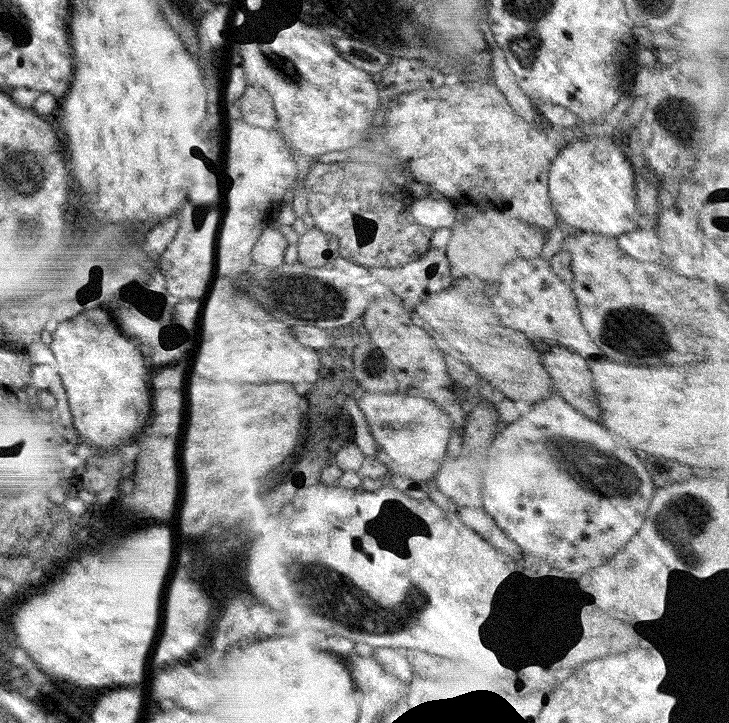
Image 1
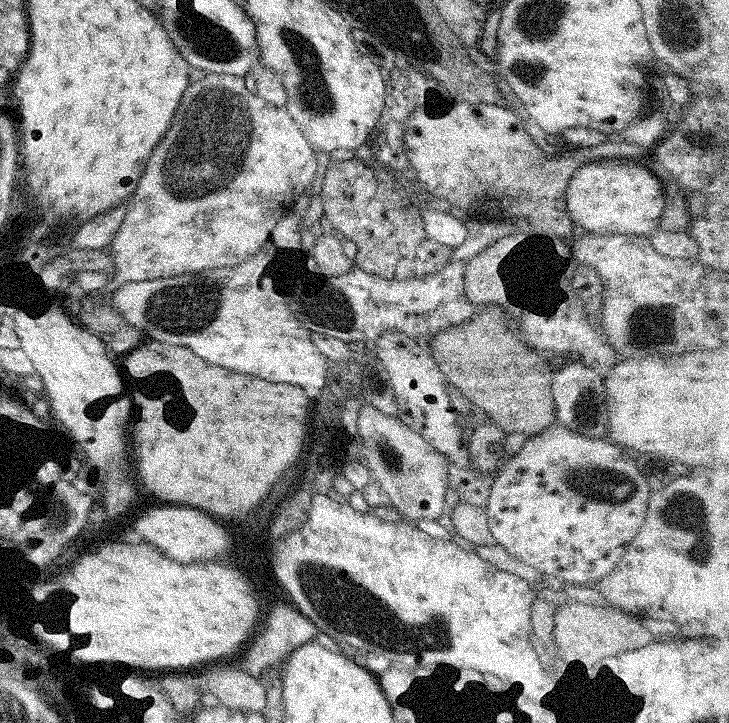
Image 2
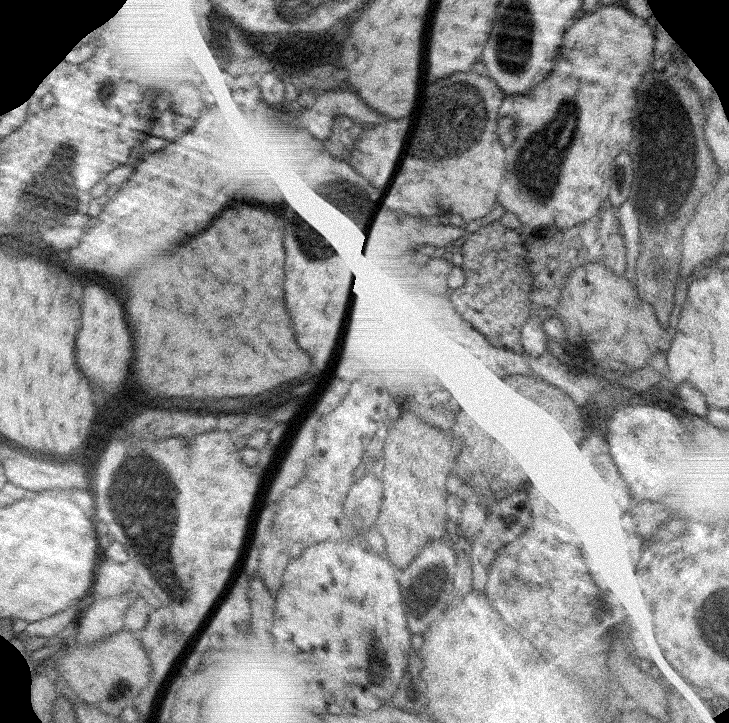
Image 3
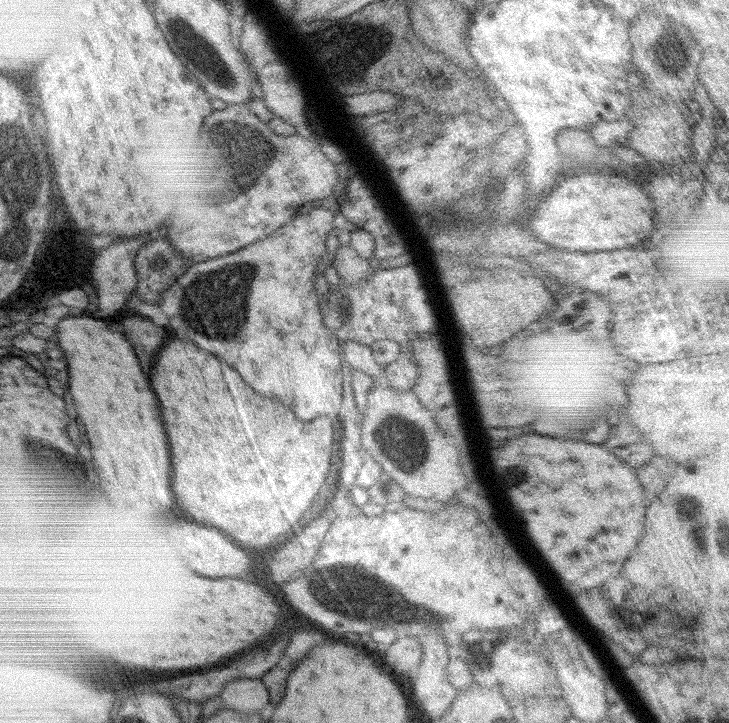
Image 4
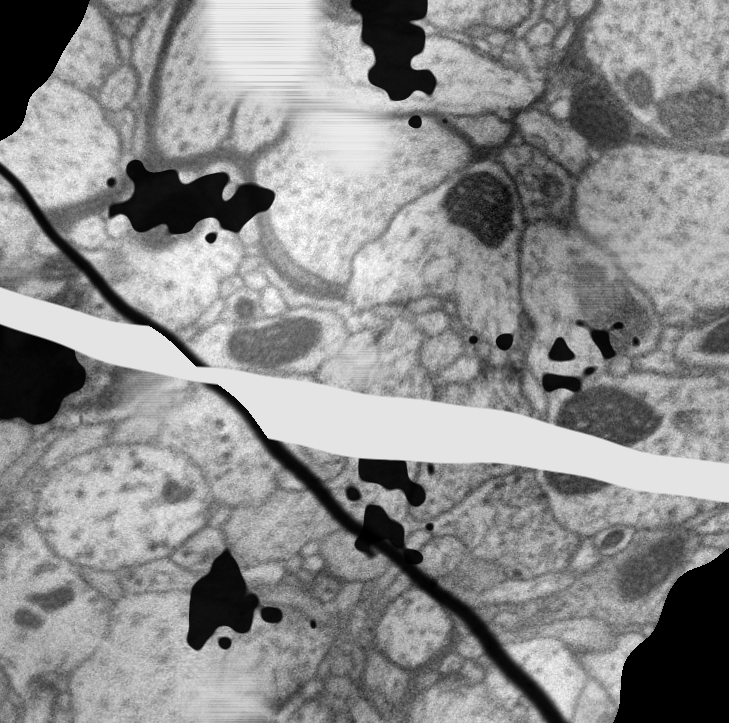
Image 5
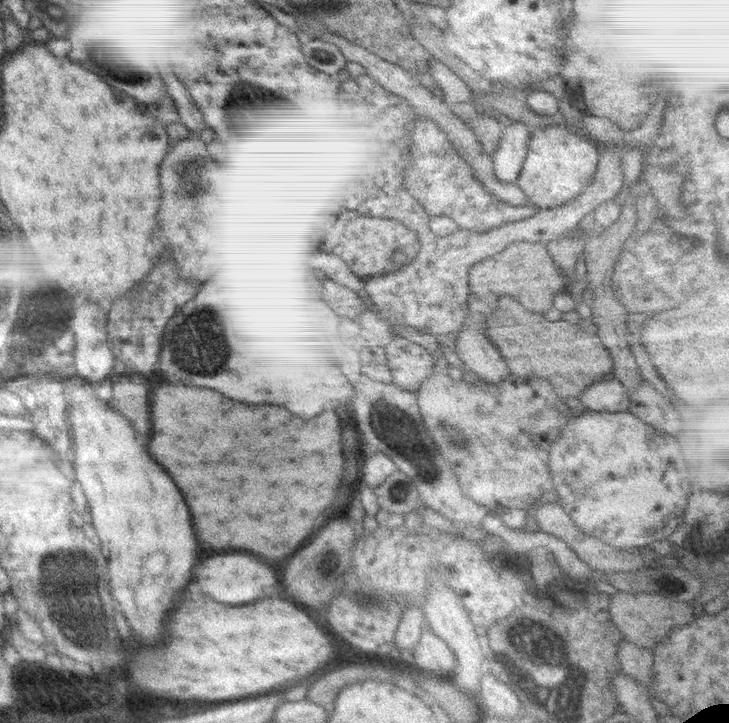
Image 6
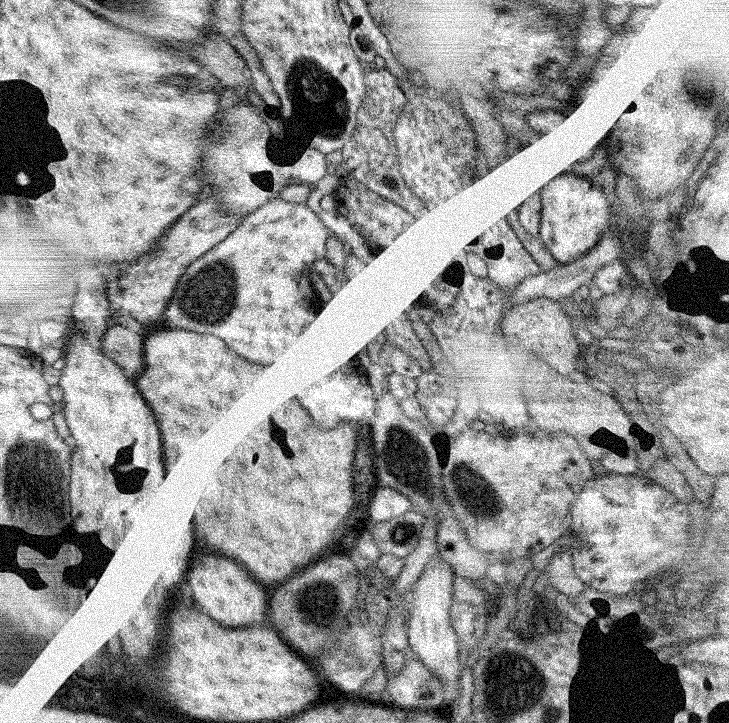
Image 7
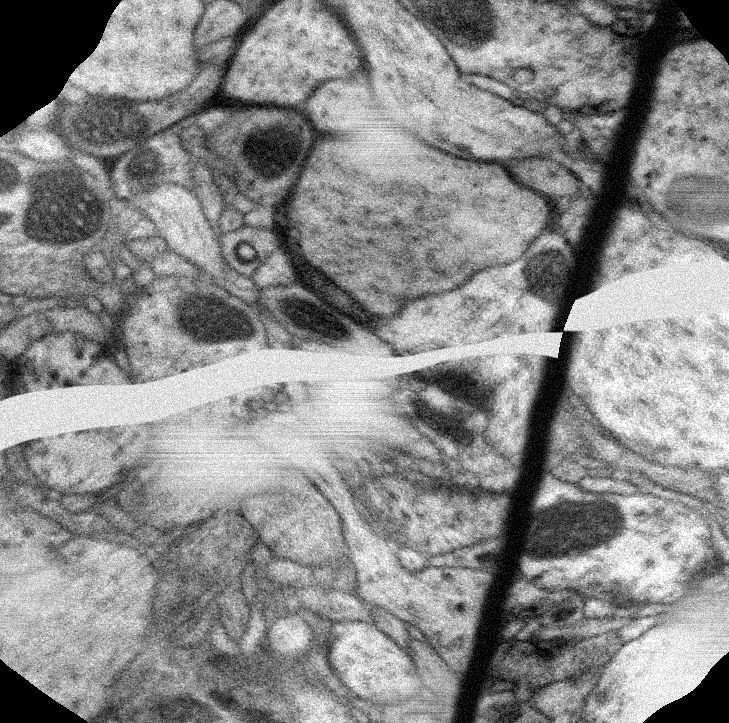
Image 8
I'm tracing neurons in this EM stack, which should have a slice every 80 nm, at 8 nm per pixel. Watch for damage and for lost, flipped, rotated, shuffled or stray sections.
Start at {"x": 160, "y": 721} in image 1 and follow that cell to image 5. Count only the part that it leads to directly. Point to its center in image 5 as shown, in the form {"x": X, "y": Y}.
{"x": 79, "y": 46}

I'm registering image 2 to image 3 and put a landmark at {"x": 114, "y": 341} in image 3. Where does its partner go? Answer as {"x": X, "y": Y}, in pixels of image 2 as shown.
{"x": 197, "y": 526}

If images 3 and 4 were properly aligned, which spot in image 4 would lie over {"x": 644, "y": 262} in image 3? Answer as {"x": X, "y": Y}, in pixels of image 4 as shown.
{"x": 418, "y": 94}

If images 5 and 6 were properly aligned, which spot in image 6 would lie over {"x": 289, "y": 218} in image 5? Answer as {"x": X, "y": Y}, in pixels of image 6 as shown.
{"x": 302, "y": 500}

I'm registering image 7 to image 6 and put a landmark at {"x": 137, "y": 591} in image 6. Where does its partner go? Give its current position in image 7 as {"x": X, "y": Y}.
{"x": 98, "y": 506}

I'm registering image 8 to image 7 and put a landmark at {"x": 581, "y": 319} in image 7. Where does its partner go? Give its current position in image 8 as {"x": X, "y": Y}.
{"x": 281, "y": 571}

